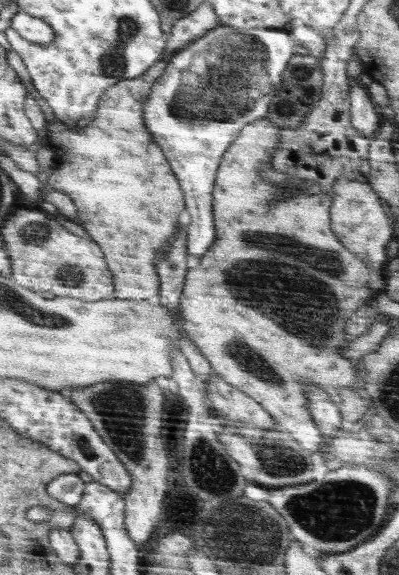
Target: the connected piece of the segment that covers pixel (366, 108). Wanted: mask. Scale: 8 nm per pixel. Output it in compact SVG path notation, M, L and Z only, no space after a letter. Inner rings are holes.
M359 78L347 79L347 85L350 90L351 124L360 135L374 139L381 128L382 115Z

